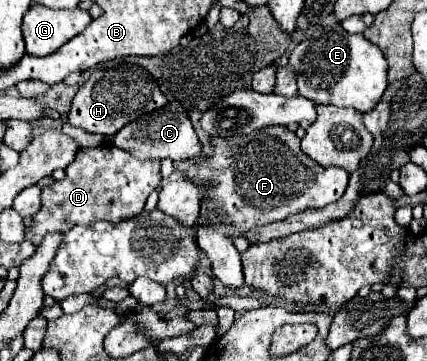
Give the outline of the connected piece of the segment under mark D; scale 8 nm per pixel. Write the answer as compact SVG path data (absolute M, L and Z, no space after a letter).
M104 143L96 149L80 149L76 159L66 167L66 177L42 189L42 207L32 217L32 241L40 245L48 231L70 231L74 225L90 225L94 221L118 223L140 215L148 195L160 185L160 161L138 161L130 153Z

